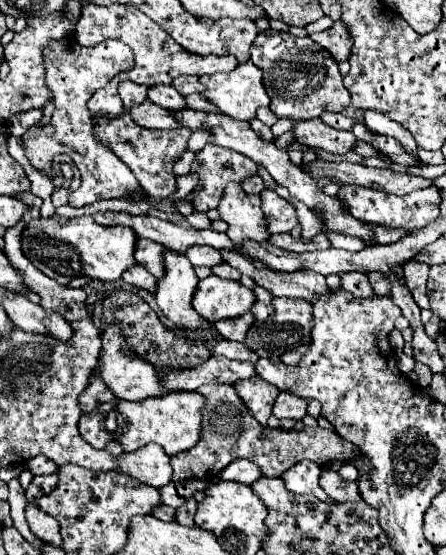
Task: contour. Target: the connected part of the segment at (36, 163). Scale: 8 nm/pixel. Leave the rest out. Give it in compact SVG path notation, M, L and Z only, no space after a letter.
M67 37L49 43L47 51L43 51L43 61L47 71L47 87L51 89L55 101L55 113L51 123L43 127L31 127L23 135L25 153L33 167L43 175L53 177L55 169L51 162L55 155L65 153L75 161L81 171L81 185L69 195L71 207L85 207L103 199L145 199L143 189L139 183L135 183L135 175L131 175L131 169L111 151L107 151L105 145L95 141L91 131L91 113L87 109L87 101L97 89L105 87L105 83L117 73L133 67L133 51L125 43L113 39L101 41L95 47L81 47L73 37Z

